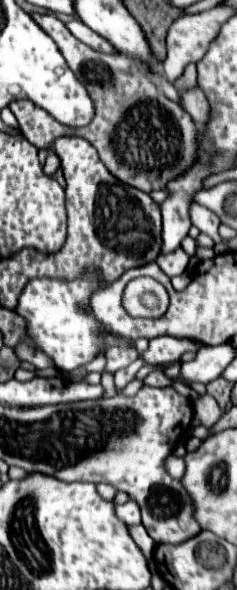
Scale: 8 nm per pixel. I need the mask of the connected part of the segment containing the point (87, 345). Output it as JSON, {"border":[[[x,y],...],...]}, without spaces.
{"border":[[[90,269],[86,275],[74,281],[32,279],[20,295],[16,313],[20,313],[28,321],[28,333],[32,333],[32,339],[38,343],[38,347],[54,359],[60,371],[72,371],[80,365],[86,365],[102,351],[102,335],[108,333],[108,329],[92,313],[86,313],[80,307],[90,305],[88,295],[92,295],[92,291],[100,287],[104,285],[98,271]]]}

